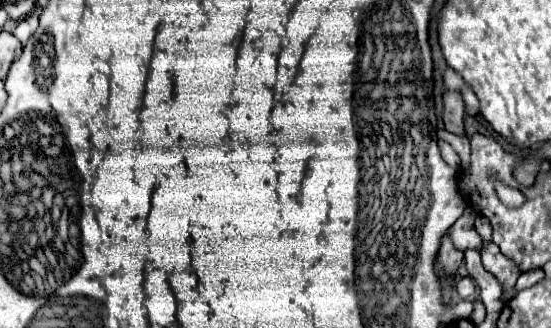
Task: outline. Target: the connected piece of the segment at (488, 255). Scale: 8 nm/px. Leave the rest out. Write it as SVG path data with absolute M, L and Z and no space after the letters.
M483 241L481 247L479 247L479 253L481 253L481 259L483 259L483 267L493 273L501 283L503 283L503 289L505 293L509 293L509 297L513 297L515 293L511 291L517 277L521 275L521 271L517 269L517 265L513 261L509 261L499 249L497 245L493 245L493 241Z

